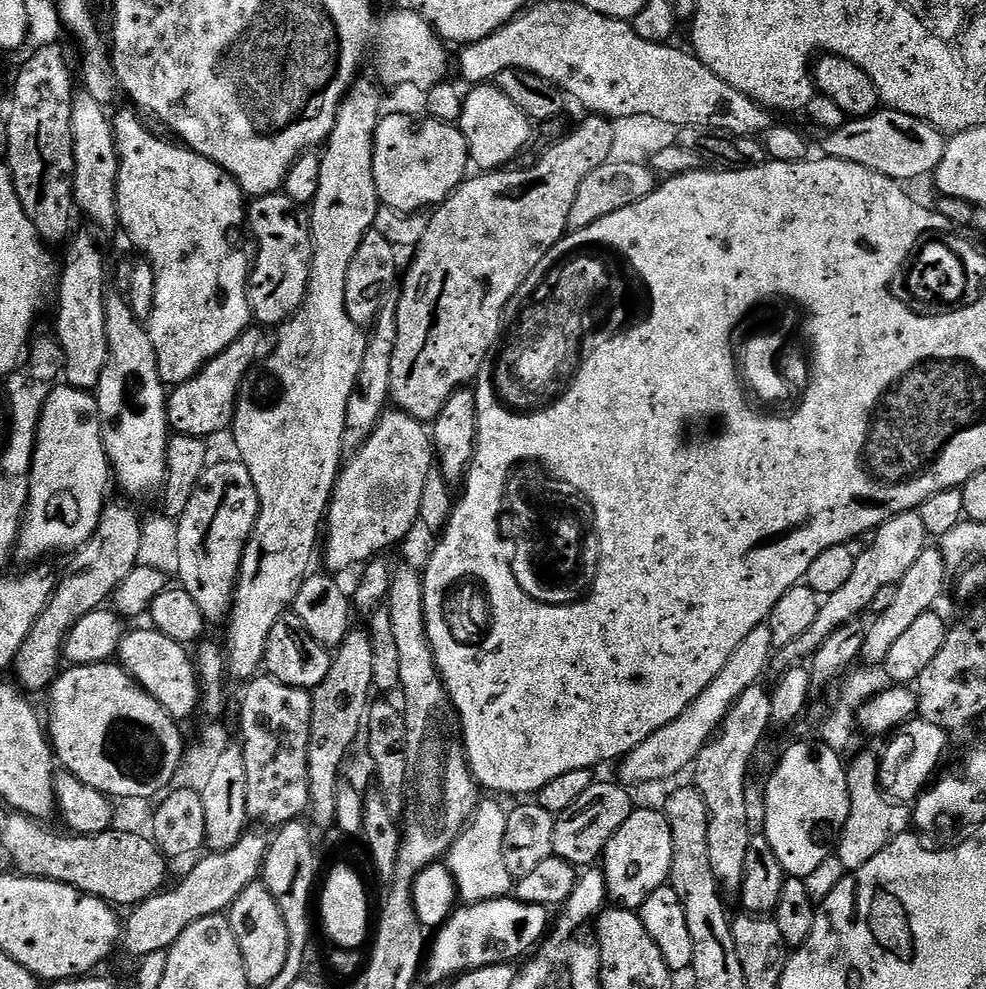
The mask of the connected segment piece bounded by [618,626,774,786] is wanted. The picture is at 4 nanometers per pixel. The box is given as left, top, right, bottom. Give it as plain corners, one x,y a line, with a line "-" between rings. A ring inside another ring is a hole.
761,626
750,630
750,634
746,634
746,638
742,638
742,642
738,642
738,650
734,650
734,654
730,654
730,658
726,662
726,666
722,666
718,678
714,678
714,682
710,682
710,686
706,686
706,690
702,690
702,694
698,694
698,698
694,698
694,702
690,706
686,706
686,710
682,710
682,714
678,714
678,718
674,718
674,722
670,722
666,726
662,726
662,730
650,734
650,738
646,738
646,742
639,744
633,752
629,752
619,761
619,779
628,786
637,786
655,780
668,782
672,780
671,776
678,775
683,768
691,769
695,765
700,751
719,732
720,724
732,708
732,703
742,694
746,694
746,690
750,690
750,686
761,681
760,675
767,670
771,660
774,660
774,649
768,627

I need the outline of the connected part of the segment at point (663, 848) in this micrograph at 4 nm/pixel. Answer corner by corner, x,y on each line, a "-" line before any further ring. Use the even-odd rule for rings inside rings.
636,808
618,826
618,834
610,838
602,857
604,881
608,887
608,900
613,905
638,910
654,890
665,887
672,874
674,838
670,834
670,822
663,811

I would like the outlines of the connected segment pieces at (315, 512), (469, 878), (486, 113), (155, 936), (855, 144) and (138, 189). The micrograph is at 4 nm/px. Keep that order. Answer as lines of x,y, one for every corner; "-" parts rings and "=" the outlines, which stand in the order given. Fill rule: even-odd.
360,78
348,89
336,115
334,130
328,135
327,141
322,148
322,155
320,156
322,175
318,178
318,194
314,194
310,205
310,219
312,222
312,273
308,279
306,298
302,302
300,309
290,319
284,321
283,324
275,329
276,345
273,346
272,353
265,360
263,357
253,367
252,371
248,373
244,383
240,386
240,397
236,400
236,413
232,419
231,431
237,440
239,461
246,466
246,470
250,470
250,478
254,482
254,490
260,499
256,529
250,534
248,545
242,554
240,577
236,583
236,596
232,600
232,613
226,621
226,629
228,628
228,668
241,682
253,679
261,671
264,663
266,642
270,638
270,630
274,630
274,622
278,622
278,618
291,609
294,598
302,586
302,582
310,574
311,568
308,567
312,564
312,555
315,552
317,555
318,541
322,536
322,525
326,520
328,501
332,499
336,477
339,476
342,467
340,452
343,453
345,451
345,446
342,442
342,430
346,426
346,402
350,402
350,394
358,382
358,370
362,370
362,354
366,354
366,346
368,345
365,329
359,328
350,318
350,314
346,314
346,273
350,270
350,262
354,262
354,254
358,254
358,246
362,246
362,238
366,238
366,234
373,231
376,216
382,207
380,195
374,182
374,150
372,149
372,136
376,133
376,125
379,124
382,115
379,92
381,89
375,83
373,84
368,80
=
496,798
481,799
476,805
475,816
452,843
452,849
446,857
447,866
456,880
459,899
464,904
503,900
513,891
514,878
510,870
506,870
506,858
502,858
502,838
506,838
508,812
499,802
=
489,82
469,87
464,92
458,127
468,143
469,161
475,167
477,164
480,172
495,172
511,165
508,163
527,146
534,124
525,112
510,102
510,98
506,98
506,94
502,94
495,83
=
245,831
243,838
234,842
230,850
201,855
195,861
197,864
181,878
177,888
169,887
135,905
122,928
122,948
137,958
155,951
168,951
186,930
190,930
190,926
194,926
194,922
227,913
238,894
242,894
246,886
257,883
262,876
270,840
267,835
264,837
262,833
252,831
=
877,110
868,116
845,119
842,126
823,138
825,157
866,166
897,182
916,180
919,176
931,177
940,165
946,143
945,133
935,126
891,110
=
128,108
112,116
116,149
120,155
116,187
119,227
122,232
124,228
134,247
148,252
144,254
156,275
156,285
152,316
146,327
150,342
154,342
160,379
165,385
175,386
197,376
214,357
226,350
226,346
230,346
230,342
249,331
253,323
248,301
250,256
232,245
232,228
239,224
241,227
246,220
246,193
222,166
207,163
204,157
186,150
179,142
155,136
135,116
137,113

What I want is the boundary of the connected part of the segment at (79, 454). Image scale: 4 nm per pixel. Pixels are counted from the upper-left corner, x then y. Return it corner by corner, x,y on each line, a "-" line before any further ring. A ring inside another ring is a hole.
58,386
46,398
36,431
32,481
24,525
15,559
40,562
55,552
75,553
94,534
104,513
104,487
110,484
110,465
102,442
95,395
83,388

